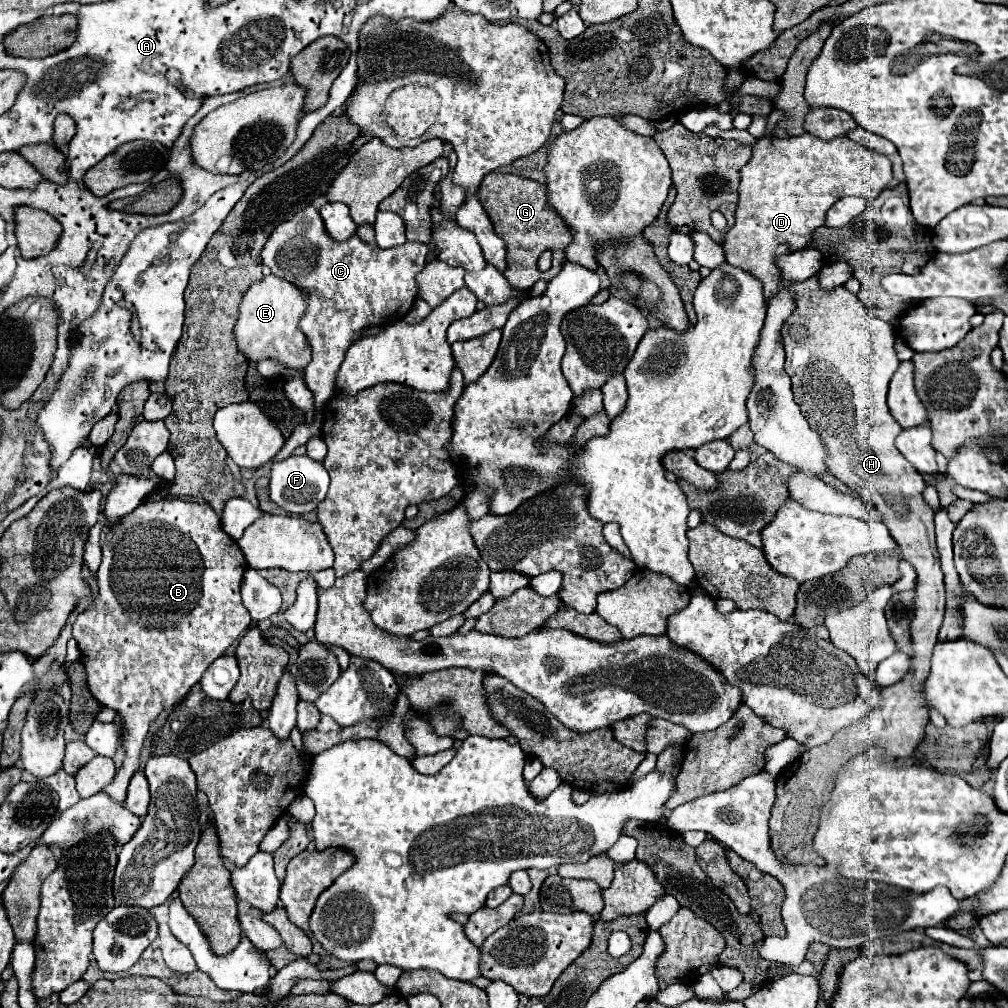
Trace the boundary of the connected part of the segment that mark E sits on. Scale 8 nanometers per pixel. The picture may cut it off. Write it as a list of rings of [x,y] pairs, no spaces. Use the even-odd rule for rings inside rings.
[[[274,274],[254,282],[240,304],[240,318],[234,328],[238,348],[244,350],[248,360],[260,362],[264,358],[276,358],[288,368],[304,368],[310,362],[310,346],[306,336],[298,328],[298,320],[304,314],[304,294],[290,282],[276,278]]]

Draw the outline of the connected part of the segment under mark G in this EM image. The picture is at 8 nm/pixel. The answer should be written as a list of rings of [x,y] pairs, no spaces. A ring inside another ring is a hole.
[[[492,172],[490,176],[484,178],[478,196],[494,222],[496,234],[500,234],[500,238],[506,242],[508,268],[504,272],[504,278],[510,282],[510,286],[526,292],[540,278],[552,280],[566,262],[564,250],[572,242],[572,234],[570,234],[566,222],[550,206],[548,196],[546,196],[546,186],[540,182],[534,182],[530,178],[516,176],[516,174]],[[546,250],[552,252],[552,268],[548,272],[540,272],[536,262],[538,262],[540,254]]]

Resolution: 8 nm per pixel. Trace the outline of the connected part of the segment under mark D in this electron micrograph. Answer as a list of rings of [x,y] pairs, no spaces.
[[[812,134],[796,138],[764,136],[752,144],[752,158],[740,170],[740,200],[736,224],[726,232],[726,262],[762,282],[764,298],[770,302],[780,288],[776,256],[802,250],[812,234],[826,222],[826,212],[842,196],[864,196],[872,204],[892,178],[892,162],[858,146],[846,136],[820,140]]]

